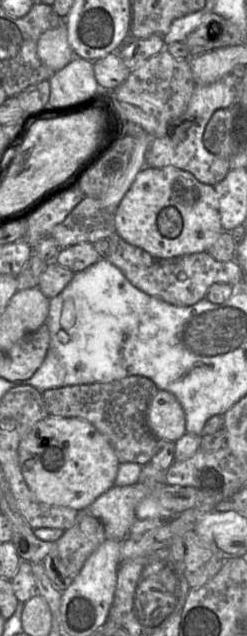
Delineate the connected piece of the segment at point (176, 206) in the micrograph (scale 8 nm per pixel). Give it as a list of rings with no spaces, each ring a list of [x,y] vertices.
[[[144,166],[115,210],[116,233],[157,258],[206,252],[224,231],[215,189],[177,167]]]

